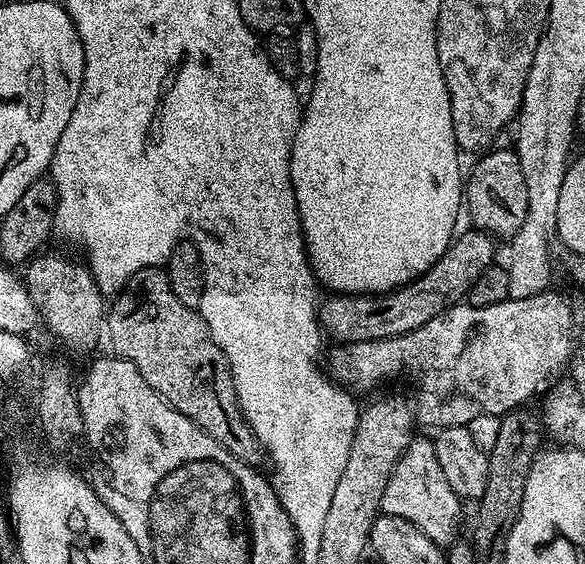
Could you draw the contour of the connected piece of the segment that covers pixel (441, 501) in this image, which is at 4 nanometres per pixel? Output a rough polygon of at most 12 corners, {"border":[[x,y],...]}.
{"border":[[412,439],[387,483],[390,515],[447,546],[461,498],[434,439]]}

